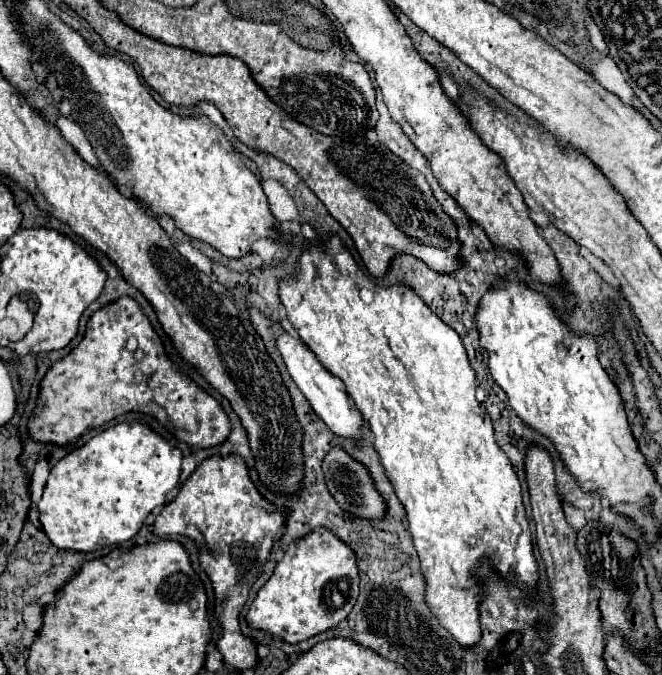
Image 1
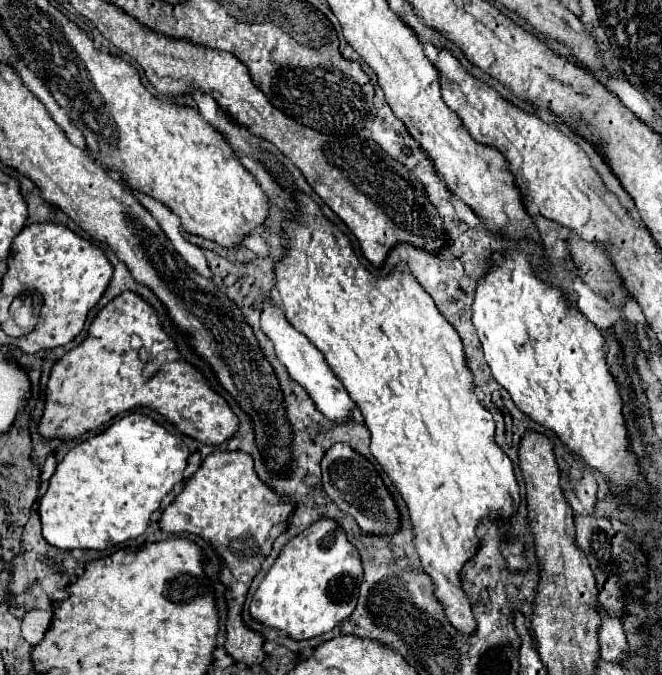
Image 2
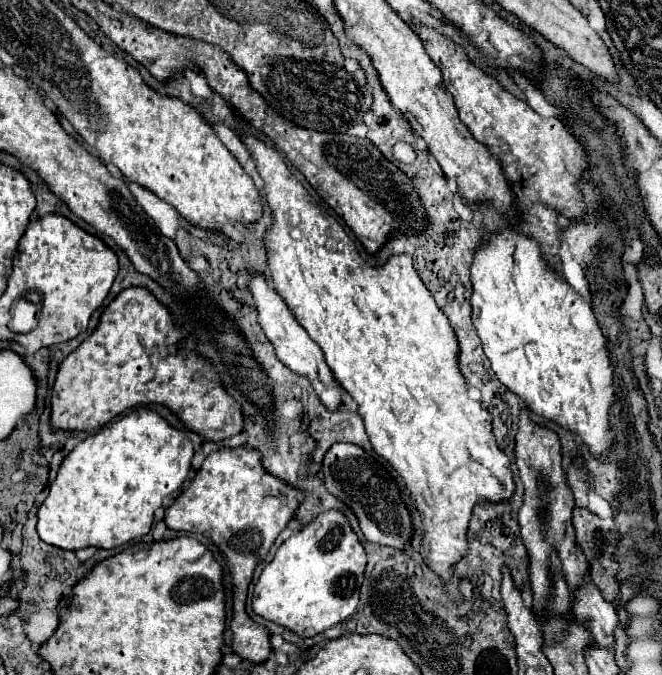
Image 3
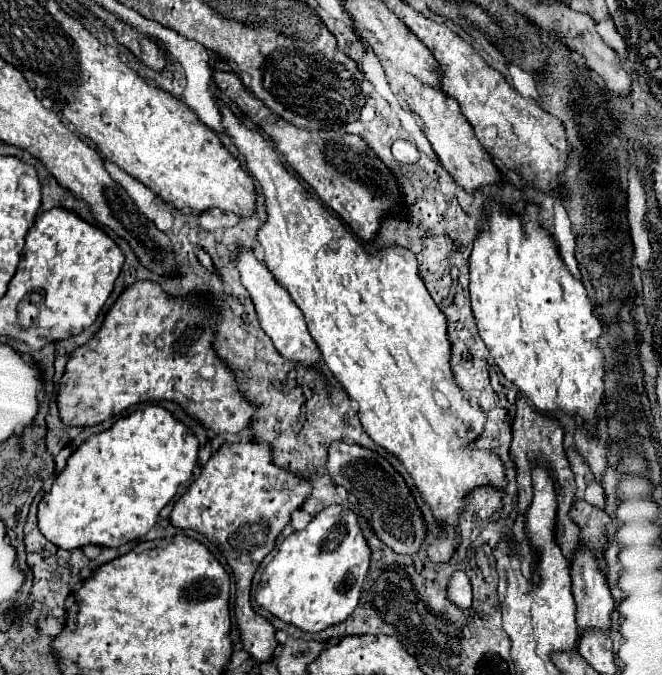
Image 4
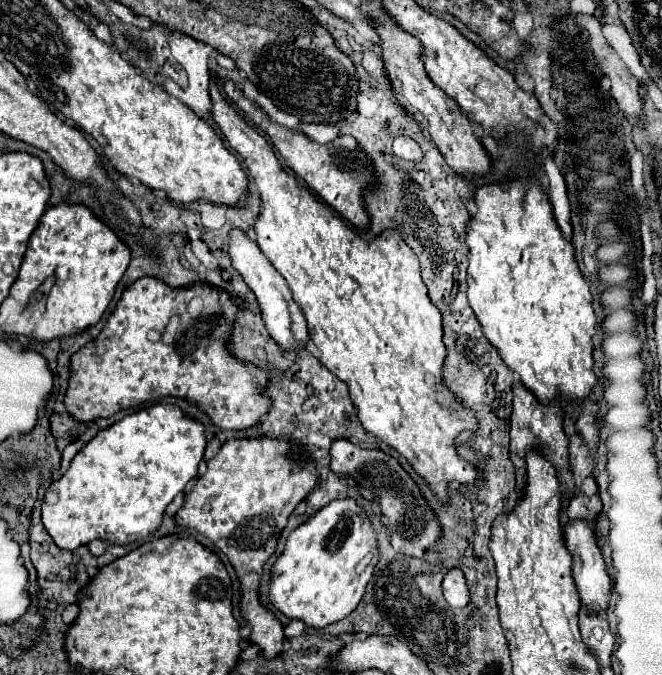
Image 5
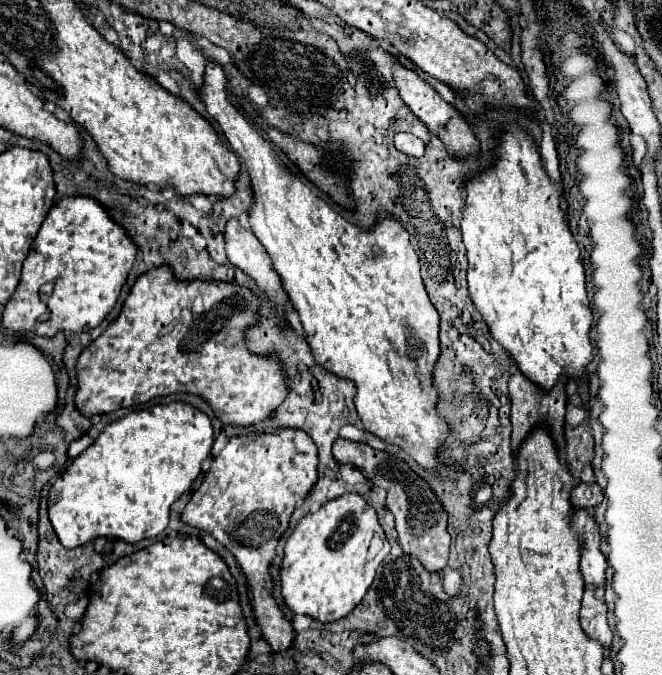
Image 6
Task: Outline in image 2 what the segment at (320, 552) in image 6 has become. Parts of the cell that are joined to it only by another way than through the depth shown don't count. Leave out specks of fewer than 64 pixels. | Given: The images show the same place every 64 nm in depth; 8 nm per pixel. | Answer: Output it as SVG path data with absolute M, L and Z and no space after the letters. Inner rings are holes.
M322 518L290 538L280 550L252 596L250 614L254 620L280 630L294 640L314 638L332 630L354 612L360 582L362 558L358 548L348 540L348 534L336 520Z

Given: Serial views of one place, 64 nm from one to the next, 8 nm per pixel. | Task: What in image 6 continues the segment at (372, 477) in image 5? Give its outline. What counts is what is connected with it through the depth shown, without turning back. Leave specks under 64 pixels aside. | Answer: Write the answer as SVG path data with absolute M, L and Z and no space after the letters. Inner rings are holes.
M338 438L332 452L338 464L352 464L356 468L362 468L368 474L368 482L372 486L380 486L388 492L386 506L396 518L398 542L404 548L404 552L418 558L428 572L444 570L448 566L450 542L452 542L448 534L448 514L442 502L438 500L438 496L426 484L426 480L422 480L404 460L398 460L390 456L388 452L374 450L372 446L364 442L352 442L346 438Z

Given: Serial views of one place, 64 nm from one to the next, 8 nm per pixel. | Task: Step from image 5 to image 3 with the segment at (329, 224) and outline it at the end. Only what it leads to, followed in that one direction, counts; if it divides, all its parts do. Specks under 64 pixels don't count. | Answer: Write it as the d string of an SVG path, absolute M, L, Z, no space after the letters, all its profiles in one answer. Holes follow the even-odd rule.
M240 134L240 140L250 152L250 158L256 162L256 170L264 180L266 200L272 210L272 226L264 234L264 244L268 254L268 274L280 294L272 288L266 274L256 270L248 272L248 288L256 302L258 322L268 340L274 344L276 356L296 374L312 380L312 386L328 410L336 410L342 404L338 384L348 390L352 400L358 404L358 414L364 420L366 434L374 450L386 458L406 482L418 510L422 512L426 526L422 540L424 562L438 576L448 580L452 566L466 554L466 530L474 504L478 500L506 500L516 488L510 462L506 454L498 450L494 436L490 434L492 416L480 402L468 398L466 380L456 364L458 342L448 318L436 306L420 276L416 276L412 256L396 254L390 256L380 268L370 266L358 254L356 244L344 232L342 224L330 216L324 206L318 206L314 196L292 176L274 148L250 134Z

